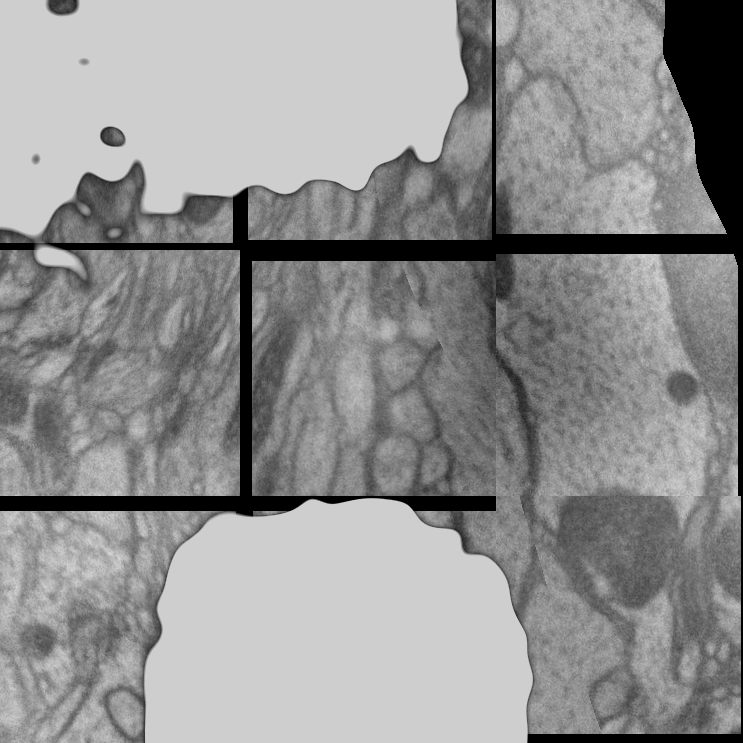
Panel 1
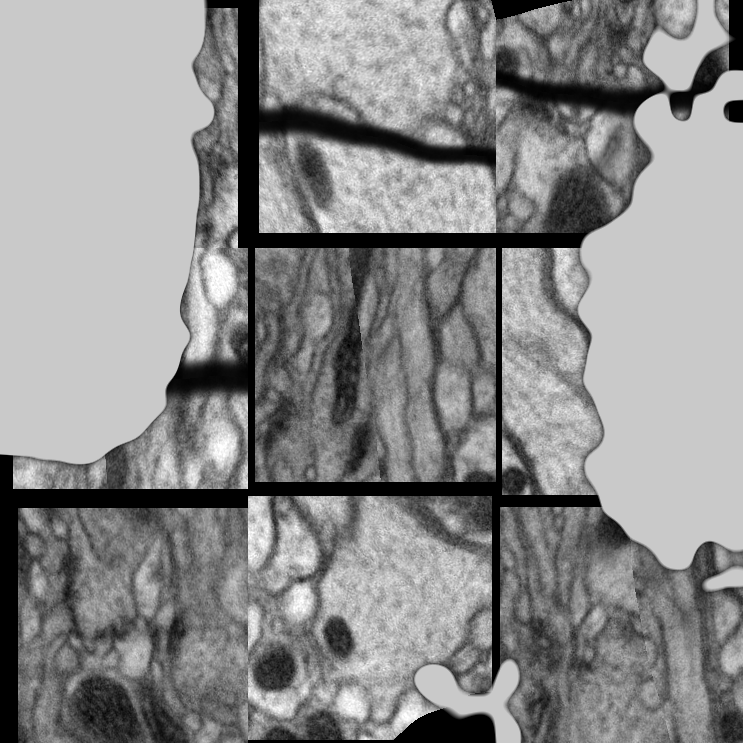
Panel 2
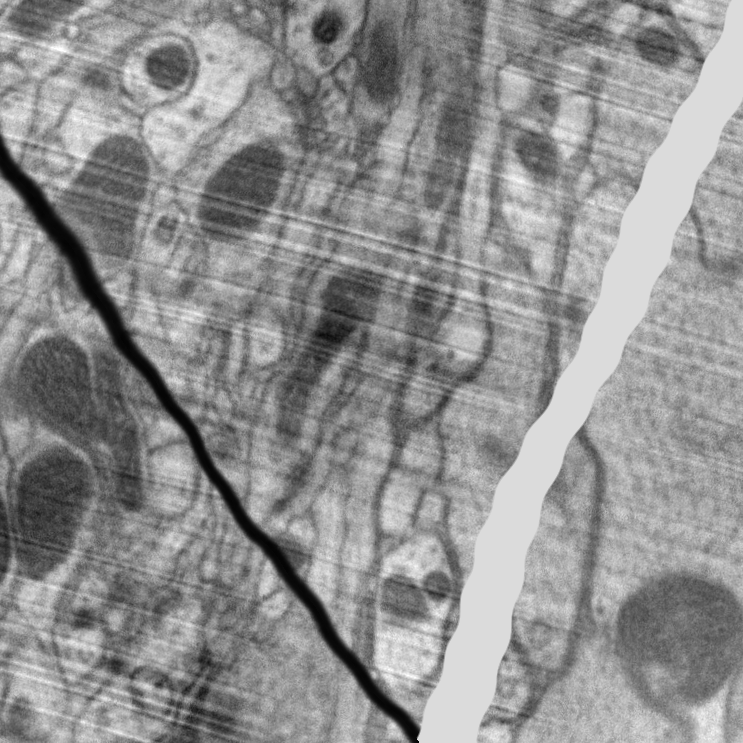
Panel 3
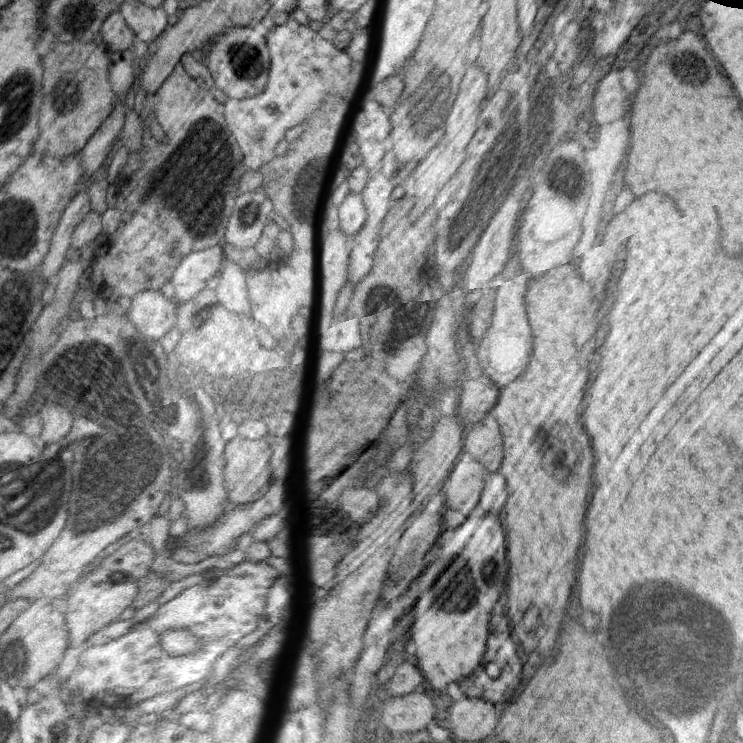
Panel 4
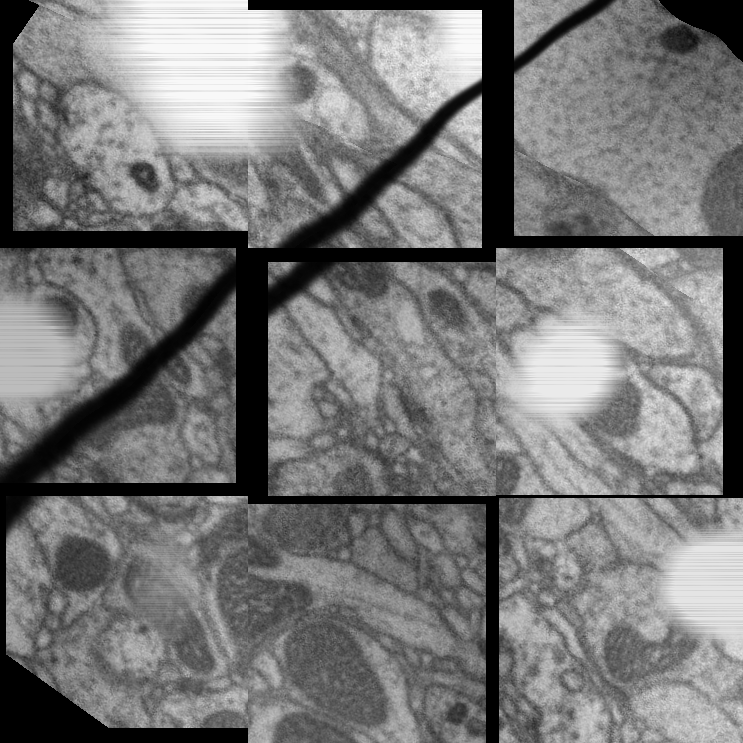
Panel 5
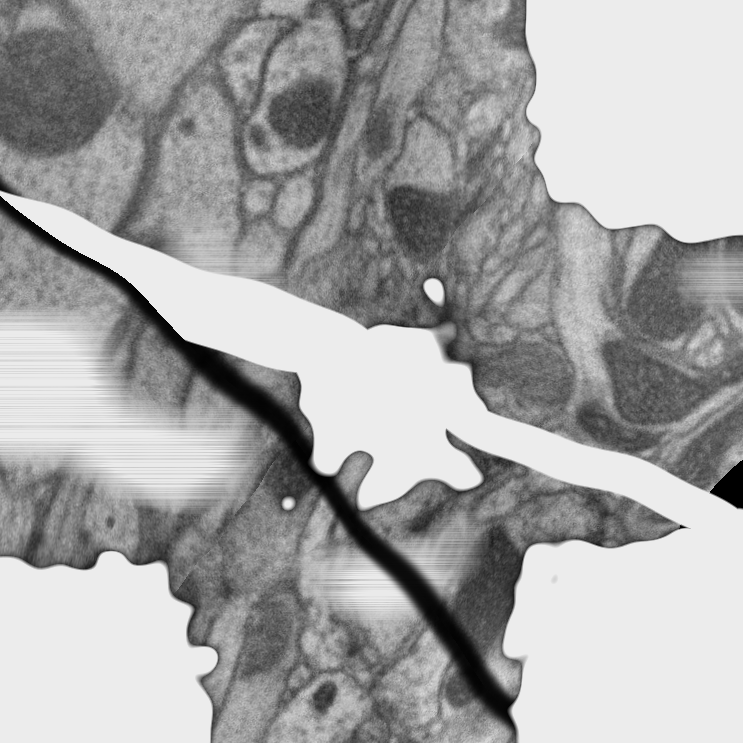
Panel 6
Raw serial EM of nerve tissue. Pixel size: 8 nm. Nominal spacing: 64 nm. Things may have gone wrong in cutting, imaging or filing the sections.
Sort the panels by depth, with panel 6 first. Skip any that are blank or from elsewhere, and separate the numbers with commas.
6, 5, 4, 3, 2, 1

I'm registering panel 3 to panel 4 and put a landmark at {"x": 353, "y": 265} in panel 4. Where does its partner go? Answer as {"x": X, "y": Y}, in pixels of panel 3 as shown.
{"x": 311, "y": 256}

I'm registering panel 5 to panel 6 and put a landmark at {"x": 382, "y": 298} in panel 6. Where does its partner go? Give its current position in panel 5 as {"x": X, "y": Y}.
{"x": 471, "y": 434}

